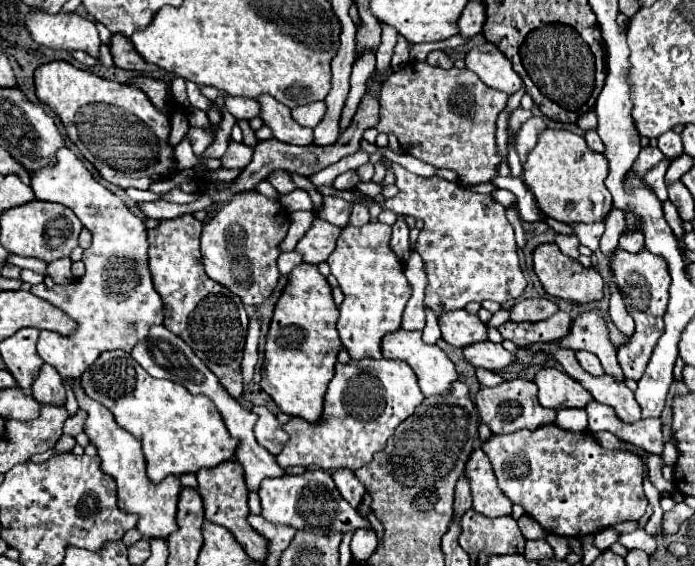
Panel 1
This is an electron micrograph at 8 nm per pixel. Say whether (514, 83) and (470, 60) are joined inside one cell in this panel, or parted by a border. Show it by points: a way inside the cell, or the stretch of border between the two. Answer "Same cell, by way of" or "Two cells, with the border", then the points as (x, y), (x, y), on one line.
Same cell, by way of (504, 82)

